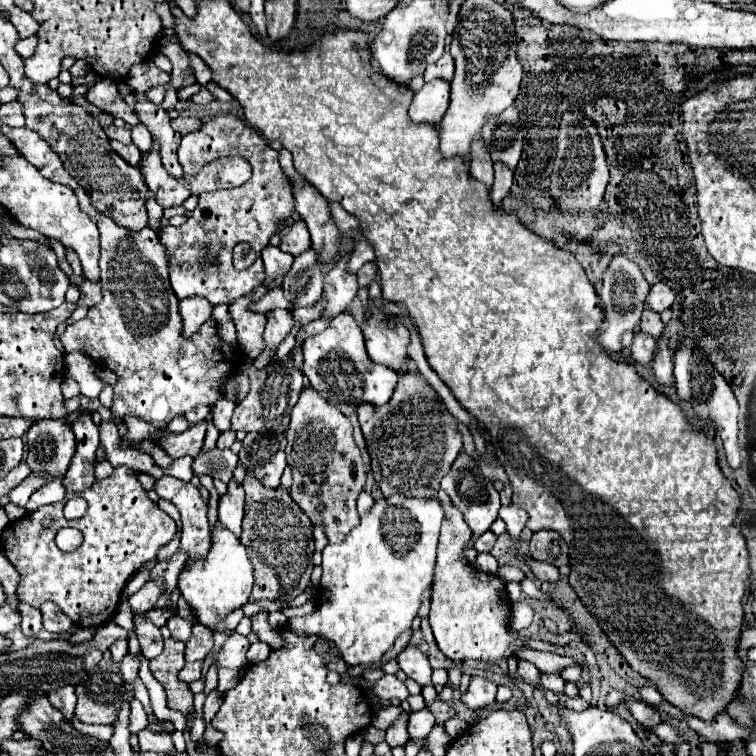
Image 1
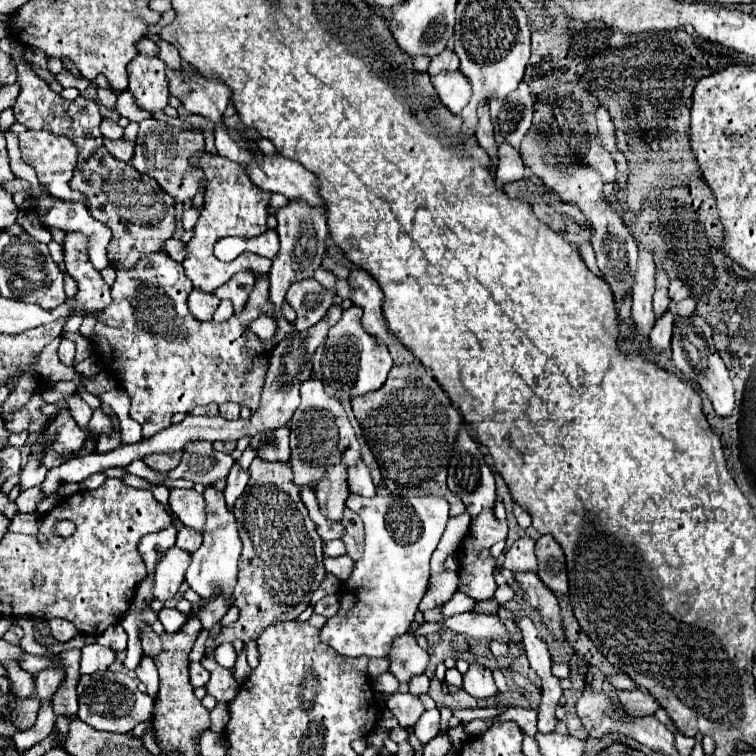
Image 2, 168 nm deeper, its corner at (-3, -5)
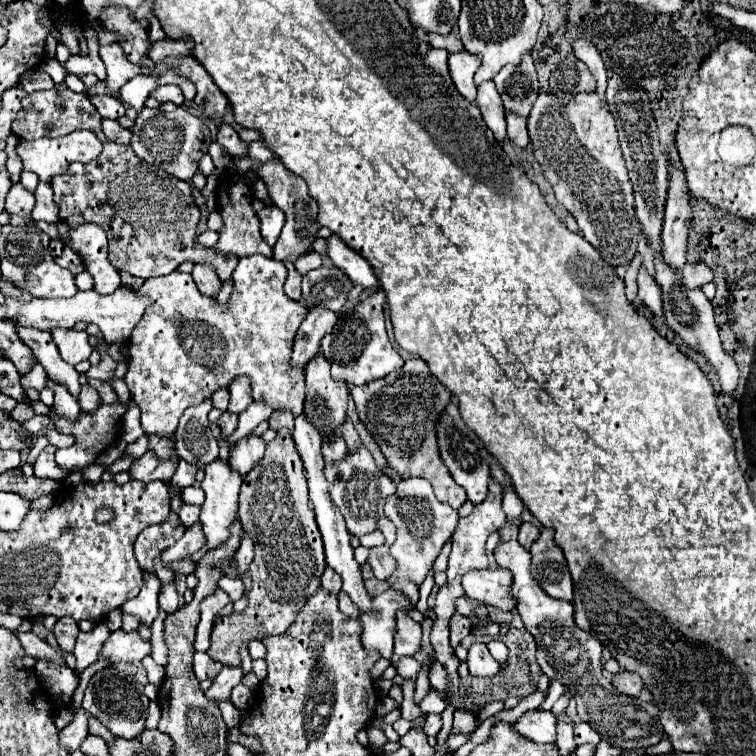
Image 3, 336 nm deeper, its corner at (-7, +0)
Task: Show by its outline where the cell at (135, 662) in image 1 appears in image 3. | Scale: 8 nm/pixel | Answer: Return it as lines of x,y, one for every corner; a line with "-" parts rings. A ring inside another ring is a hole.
143,572
143,586
141,586
139,596
133,598
133,600
129,600
129,602
125,602
125,604
121,606
121,610
139,616
141,624
151,626
151,622
155,620
155,616
157,616
157,612
159,612
159,602
157,602
159,588
161,588
159,578
157,578
155,574

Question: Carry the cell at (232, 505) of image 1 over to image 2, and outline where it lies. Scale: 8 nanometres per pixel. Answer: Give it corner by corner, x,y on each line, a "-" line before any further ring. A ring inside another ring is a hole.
235,463
233,469
231,469
231,473
229,473
229,477
227,477
227,487
223,491
229,509
233,509
235,501
243,495
245,487
247,487
247,479
249,479
249,473
243,471
243,469
239,469
239,463

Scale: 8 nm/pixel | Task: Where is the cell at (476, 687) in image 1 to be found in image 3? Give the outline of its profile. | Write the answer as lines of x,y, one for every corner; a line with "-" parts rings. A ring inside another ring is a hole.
473,644
469,648
467,664
469,664
469,674
471,676
487,676
487,678
491,678
501,670
501,666
493,660
493,656
489,654
485,644

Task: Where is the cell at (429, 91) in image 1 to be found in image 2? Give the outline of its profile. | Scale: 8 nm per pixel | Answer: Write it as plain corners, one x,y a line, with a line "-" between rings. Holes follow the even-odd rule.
445,71
435,75
433,87
437,89
439,101
453,113
459,115
461,109
469,103
471,97
471,85
459,71

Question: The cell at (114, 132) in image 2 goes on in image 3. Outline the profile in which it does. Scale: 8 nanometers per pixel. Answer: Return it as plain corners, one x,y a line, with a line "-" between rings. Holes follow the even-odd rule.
89,94
89,100
91,100
91,104
99,110
99,114
101,114
103,118
117,120
119,116
125,114
123,102
117,100
115,96
109,96
109,94

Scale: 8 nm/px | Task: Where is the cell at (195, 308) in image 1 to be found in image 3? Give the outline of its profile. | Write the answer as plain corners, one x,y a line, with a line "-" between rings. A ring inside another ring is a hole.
195,264
191,276
195,278
199,292
205,296
215,296
221,288
221,282
217,280
217,272
213,272
213,268
209,268
209,264

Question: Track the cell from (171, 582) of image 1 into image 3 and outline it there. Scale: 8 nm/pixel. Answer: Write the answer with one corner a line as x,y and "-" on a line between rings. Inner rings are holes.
181,504
181,508
179,508
179,518
181,518
181,522
185,524
185,528
189,528
191,524
195,524
197,520
199,520
199,506
195,506
195,504

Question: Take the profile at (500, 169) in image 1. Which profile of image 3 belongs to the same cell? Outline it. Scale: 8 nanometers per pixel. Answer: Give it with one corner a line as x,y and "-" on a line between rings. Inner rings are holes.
513,112
507,114
507,138
513,140
519,148
525,148
529,144
529,134
527,134
527,120
523,116
513,116

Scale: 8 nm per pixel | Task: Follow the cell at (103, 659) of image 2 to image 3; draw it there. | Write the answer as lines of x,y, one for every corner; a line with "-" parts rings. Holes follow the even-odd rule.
117,630
111,632
107,644
103,644
101,658
109,658
109,662
135,662
143,660
151,654
151,642
143,640
137,632

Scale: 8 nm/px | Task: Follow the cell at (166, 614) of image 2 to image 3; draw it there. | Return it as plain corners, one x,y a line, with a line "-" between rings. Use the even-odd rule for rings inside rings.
169,582
169,584
163,584
163,586
161,586
161,592
159,592
159,606
161,606
163,610
167,610
169,614
177,612
179,600
177,600
175,582

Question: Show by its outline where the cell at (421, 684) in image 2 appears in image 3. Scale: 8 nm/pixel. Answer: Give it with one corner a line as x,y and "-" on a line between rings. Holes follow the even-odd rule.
405,658
401,664
397,664
397,674
403,678
417,678
421,664
415,658

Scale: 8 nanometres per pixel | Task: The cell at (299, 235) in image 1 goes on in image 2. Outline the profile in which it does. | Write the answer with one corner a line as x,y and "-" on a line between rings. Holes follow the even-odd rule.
301,201
289,203
285,209
277,211
277,233
281,239
279,255
273,259
273,267
269,271
269,301
273,303
273,317
283,319
283,303
285,291
289,285
313,277
313,271
321,265
321,257
325,253
325,239
327,239
327,223
325,213
319,209
311,209

